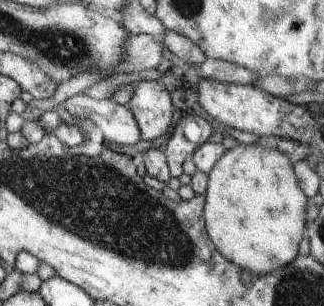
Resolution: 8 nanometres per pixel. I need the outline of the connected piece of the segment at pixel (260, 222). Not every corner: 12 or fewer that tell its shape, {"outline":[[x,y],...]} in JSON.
{"outline":[[283,150],[208,173],[214,246],[262,276],[298,256],[308,197]]}

